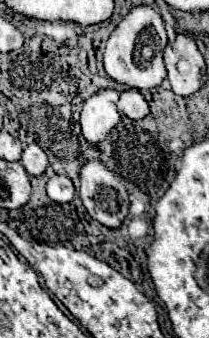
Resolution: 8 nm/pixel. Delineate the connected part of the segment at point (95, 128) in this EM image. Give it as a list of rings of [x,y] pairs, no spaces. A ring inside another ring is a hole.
[[[103,89],[85,101],[81,111],[81,131],[87,143],[103,141],[109,131],[121,121],[121,115],[115,107],[117,99],[117,89]]]

